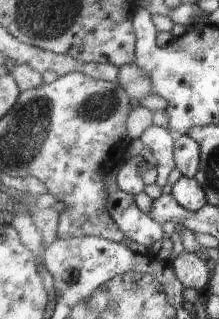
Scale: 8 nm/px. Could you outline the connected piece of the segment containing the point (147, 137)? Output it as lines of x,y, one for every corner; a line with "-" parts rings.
152,125
139,137
145,147
153,153
153,161
157,171
156,183
163,188
167,185
168,175
175,168
173,151
175,140
167,128

